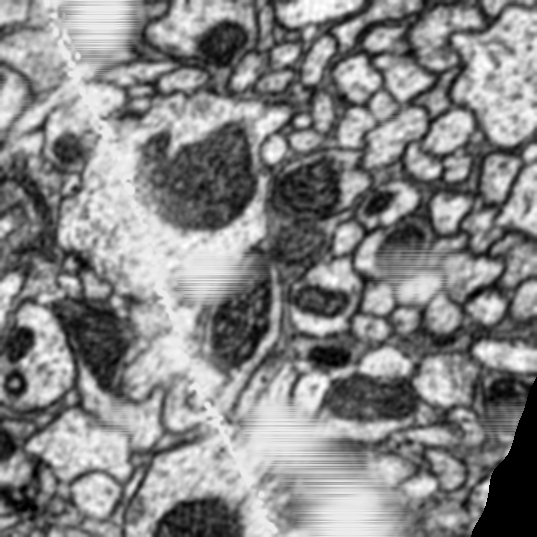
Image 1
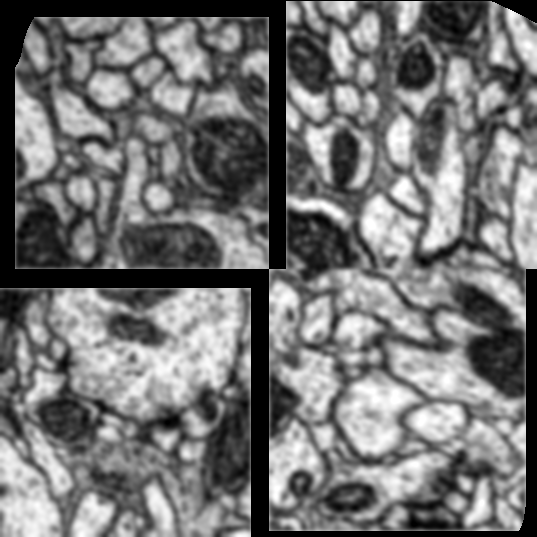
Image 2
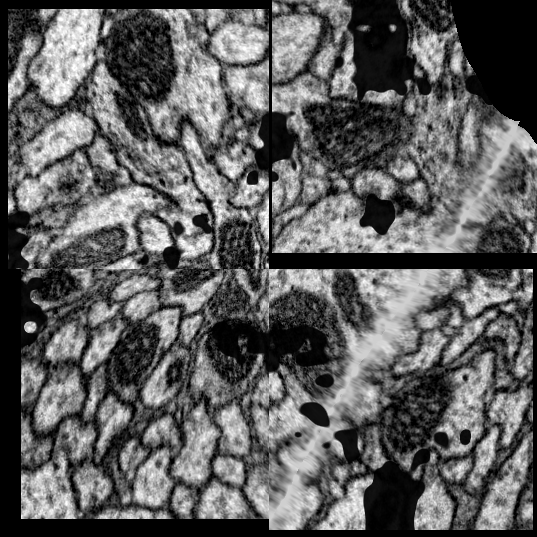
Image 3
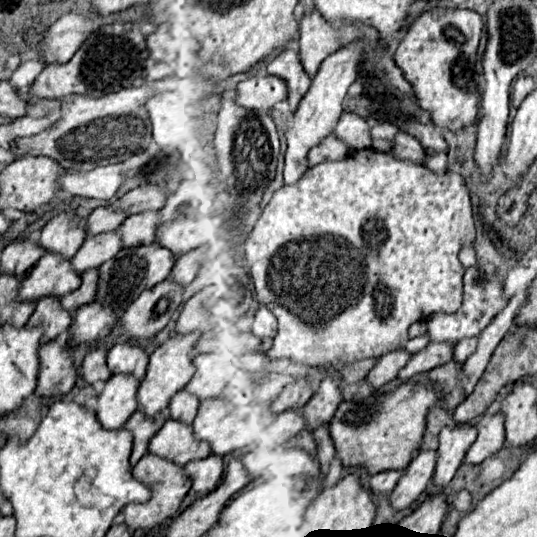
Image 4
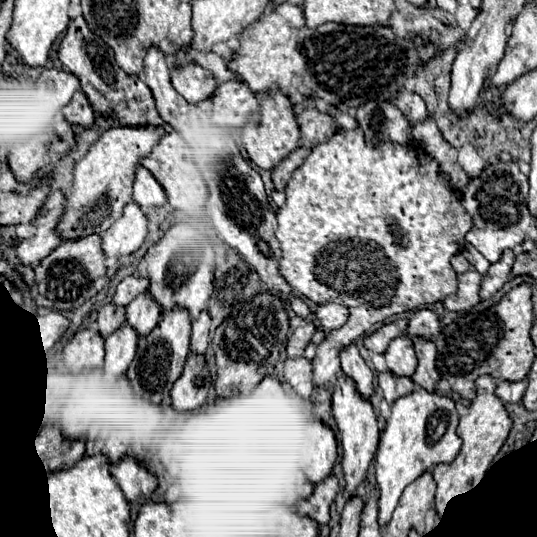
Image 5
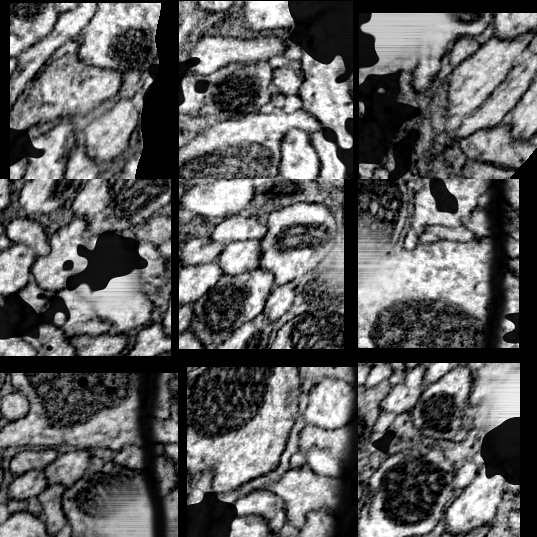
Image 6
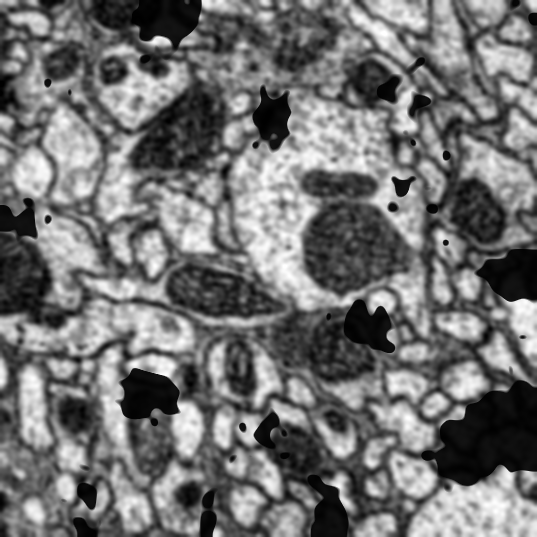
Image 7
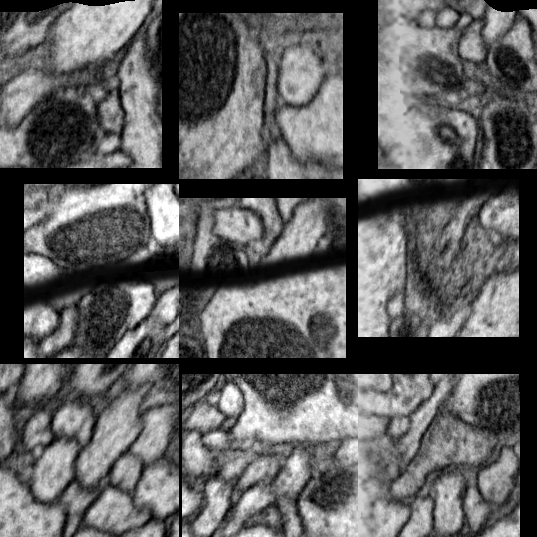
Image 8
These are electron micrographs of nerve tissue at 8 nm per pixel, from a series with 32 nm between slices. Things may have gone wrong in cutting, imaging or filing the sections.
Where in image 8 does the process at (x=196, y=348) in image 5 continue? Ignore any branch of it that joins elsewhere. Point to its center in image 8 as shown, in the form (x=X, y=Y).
(x=168, y=305)

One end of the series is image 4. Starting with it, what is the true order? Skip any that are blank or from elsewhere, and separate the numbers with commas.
4, 8, 1, 6, 7, 3, 2, 5

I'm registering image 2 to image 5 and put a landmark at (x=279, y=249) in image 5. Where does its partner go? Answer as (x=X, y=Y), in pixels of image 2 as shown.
(x=251, y=238)

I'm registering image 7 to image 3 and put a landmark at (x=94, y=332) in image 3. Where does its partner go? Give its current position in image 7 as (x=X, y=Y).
(x=254, y=481)

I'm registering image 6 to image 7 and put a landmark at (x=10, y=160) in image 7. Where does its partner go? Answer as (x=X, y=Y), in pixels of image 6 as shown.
(x=342, y=378)

